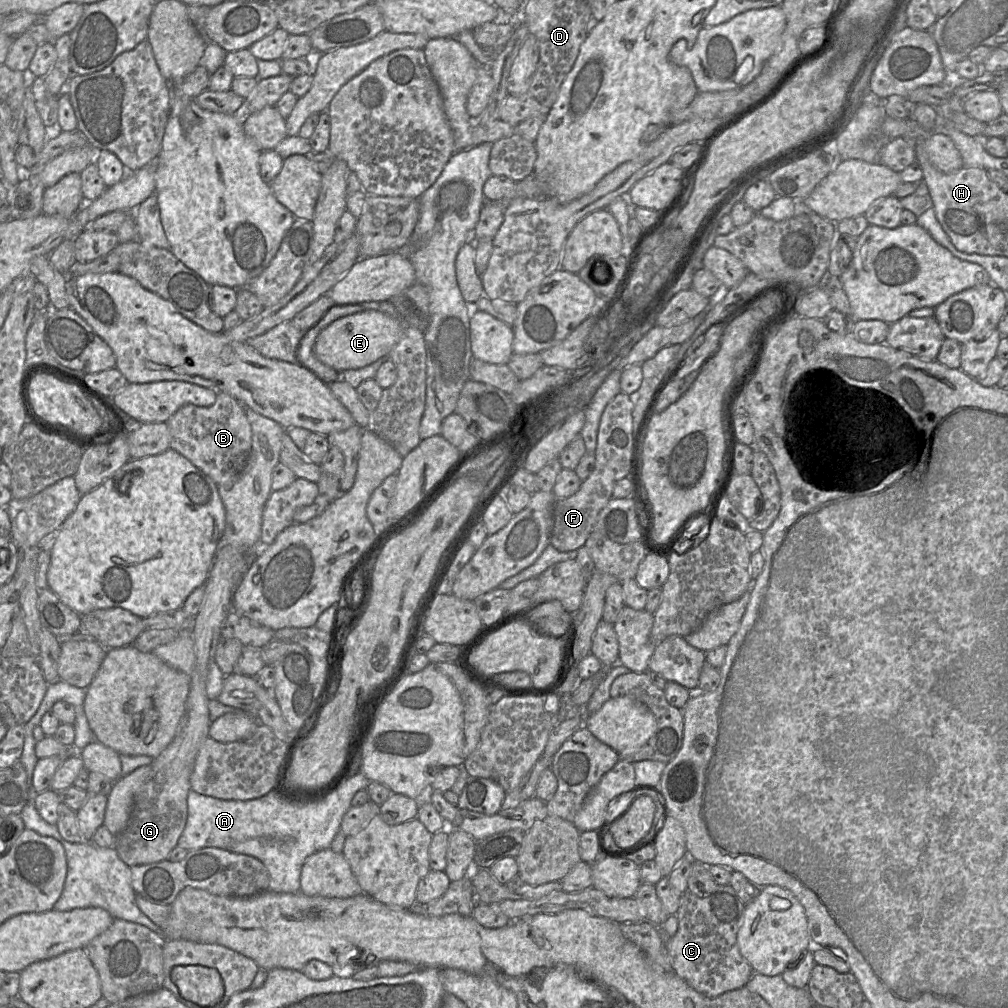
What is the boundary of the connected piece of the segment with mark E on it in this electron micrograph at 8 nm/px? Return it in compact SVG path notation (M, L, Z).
M367 310L348 315L333 321L320 332L314 344L316 357L337 372L360 369L382 357L399 342L404 332L404 324L399 318L385 313Z

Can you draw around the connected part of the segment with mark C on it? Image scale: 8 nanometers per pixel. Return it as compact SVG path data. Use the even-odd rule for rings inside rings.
M717 885L706 897L690 892L681 895L677 910L678 930L666 944L674 972L693 989L708 998L746 985L754 973L741 955L737 932L742 923L745 905L731 885Z

